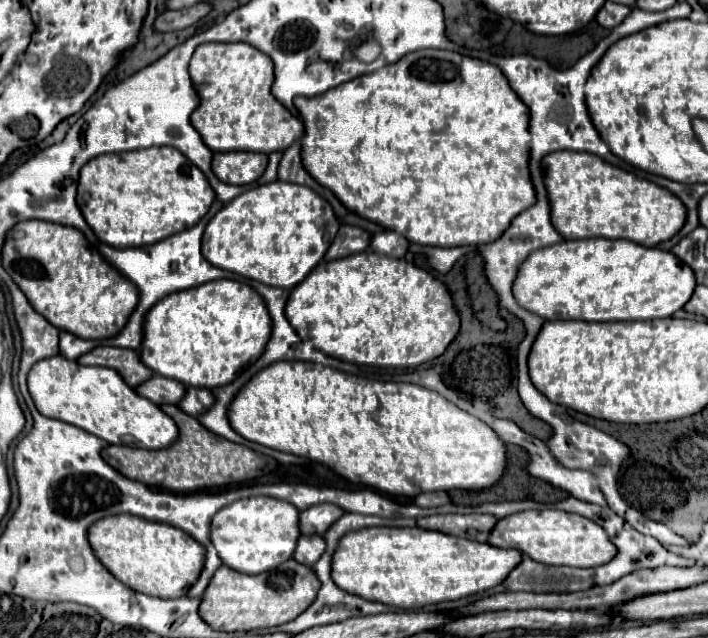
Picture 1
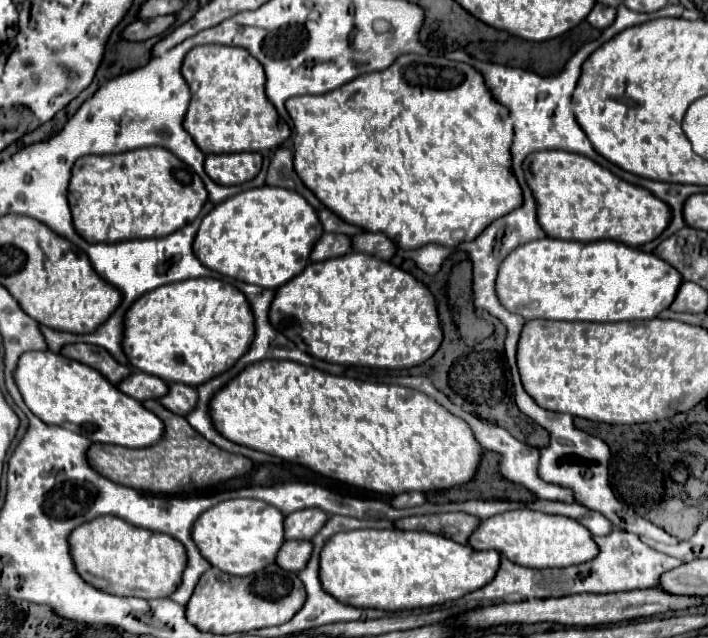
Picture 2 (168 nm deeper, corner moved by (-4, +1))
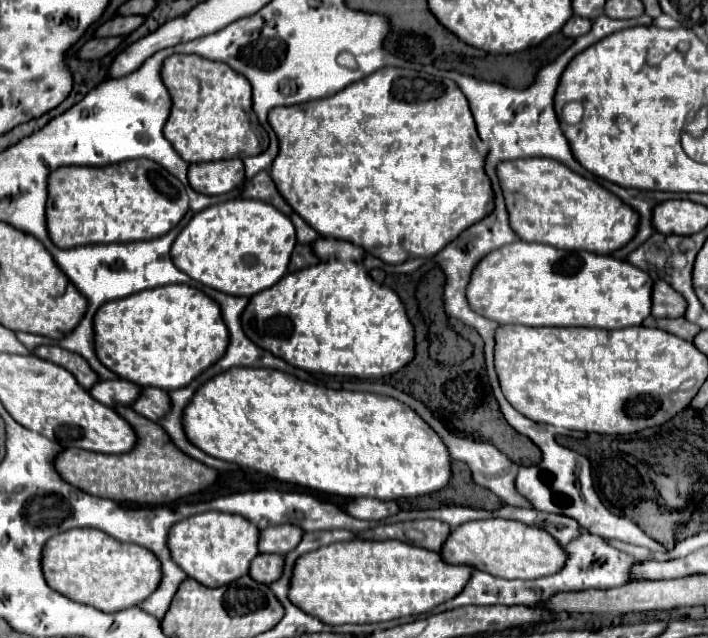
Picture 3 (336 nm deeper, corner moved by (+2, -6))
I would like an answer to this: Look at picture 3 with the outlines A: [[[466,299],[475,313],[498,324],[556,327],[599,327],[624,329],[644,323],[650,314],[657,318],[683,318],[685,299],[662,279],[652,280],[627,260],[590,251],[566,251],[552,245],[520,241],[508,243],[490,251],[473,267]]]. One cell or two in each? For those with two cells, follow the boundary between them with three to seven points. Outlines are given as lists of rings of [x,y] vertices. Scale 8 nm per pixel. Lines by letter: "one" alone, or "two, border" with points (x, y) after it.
A: two, border (654, 280), (651, 287), (650, 313)

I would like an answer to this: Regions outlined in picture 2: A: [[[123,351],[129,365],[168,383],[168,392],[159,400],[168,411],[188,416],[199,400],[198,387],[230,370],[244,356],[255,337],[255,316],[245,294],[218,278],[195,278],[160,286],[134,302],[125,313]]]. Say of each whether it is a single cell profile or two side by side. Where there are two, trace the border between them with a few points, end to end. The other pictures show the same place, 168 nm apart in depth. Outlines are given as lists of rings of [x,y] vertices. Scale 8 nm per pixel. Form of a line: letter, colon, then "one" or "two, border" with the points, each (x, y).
A: two, border (168, 383), (182, 382), (195, 387)

